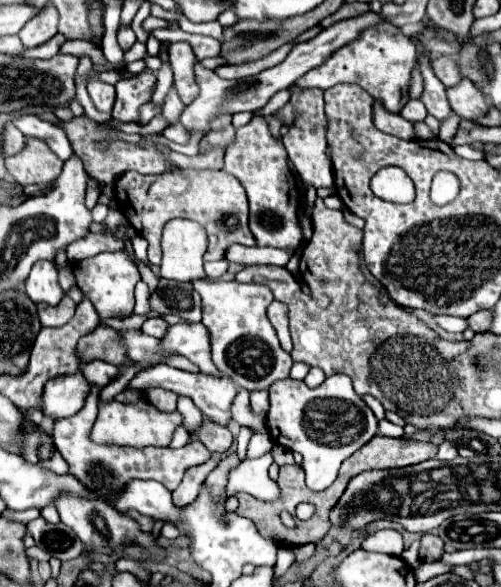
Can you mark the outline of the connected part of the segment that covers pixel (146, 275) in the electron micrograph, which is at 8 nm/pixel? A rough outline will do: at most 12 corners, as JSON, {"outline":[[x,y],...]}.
{"outline":[[141,261],[137,267],[150,293],[157,290],[159,279]]}

